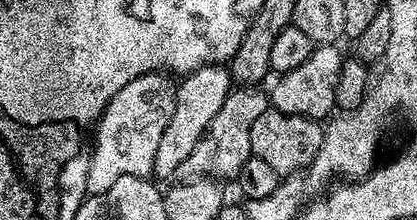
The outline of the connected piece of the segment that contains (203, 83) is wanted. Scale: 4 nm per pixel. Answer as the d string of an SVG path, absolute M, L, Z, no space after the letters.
M223 64L207 65L198 71L187 74L184 82L176 85L176 102L174 115L170 115L170 123L166 123L166 131L162 131L162 139L158 142L158 151L154 155L152 173L155 176L175 178L178 163L201 148L204 135L212 128L214 115L218 115L222 103L226 103L228 94L234 88L232 74Z

